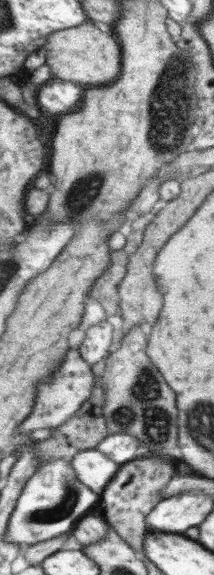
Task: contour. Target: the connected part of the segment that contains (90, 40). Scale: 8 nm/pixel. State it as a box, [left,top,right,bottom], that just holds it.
[42,21,121,85]

